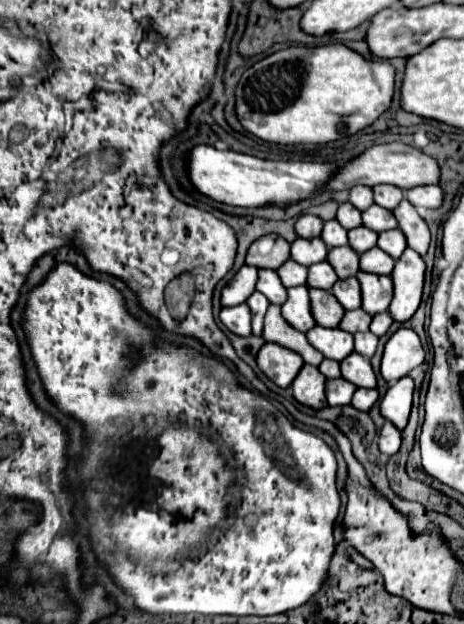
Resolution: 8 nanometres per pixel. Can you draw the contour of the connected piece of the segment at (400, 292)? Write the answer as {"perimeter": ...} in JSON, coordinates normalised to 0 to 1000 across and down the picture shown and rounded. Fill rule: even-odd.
{"perimeter":[[[873,399],[860,418],[851,418],[851,431],[843,438],[851,470],[838,489],[838,505],[847,508],[847,514],[873,518],[899,498],[907,486],[912,441],[916,441],[916,421],[907,409],[886,399]]]}

